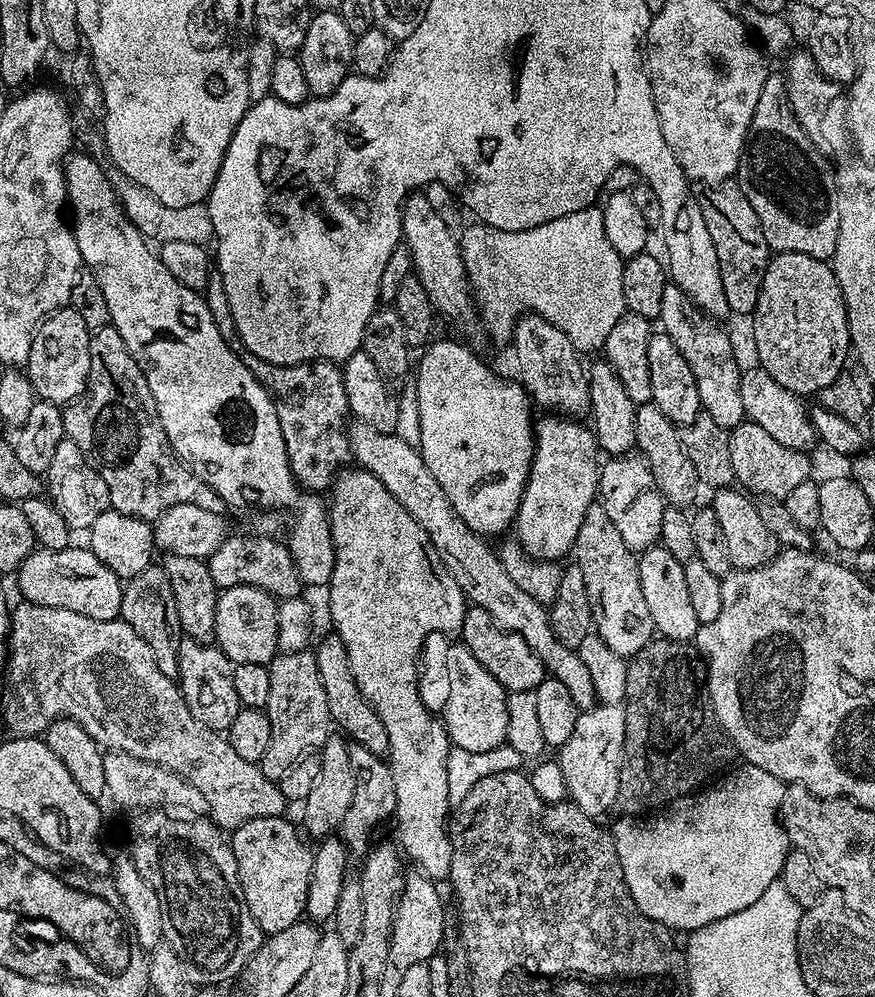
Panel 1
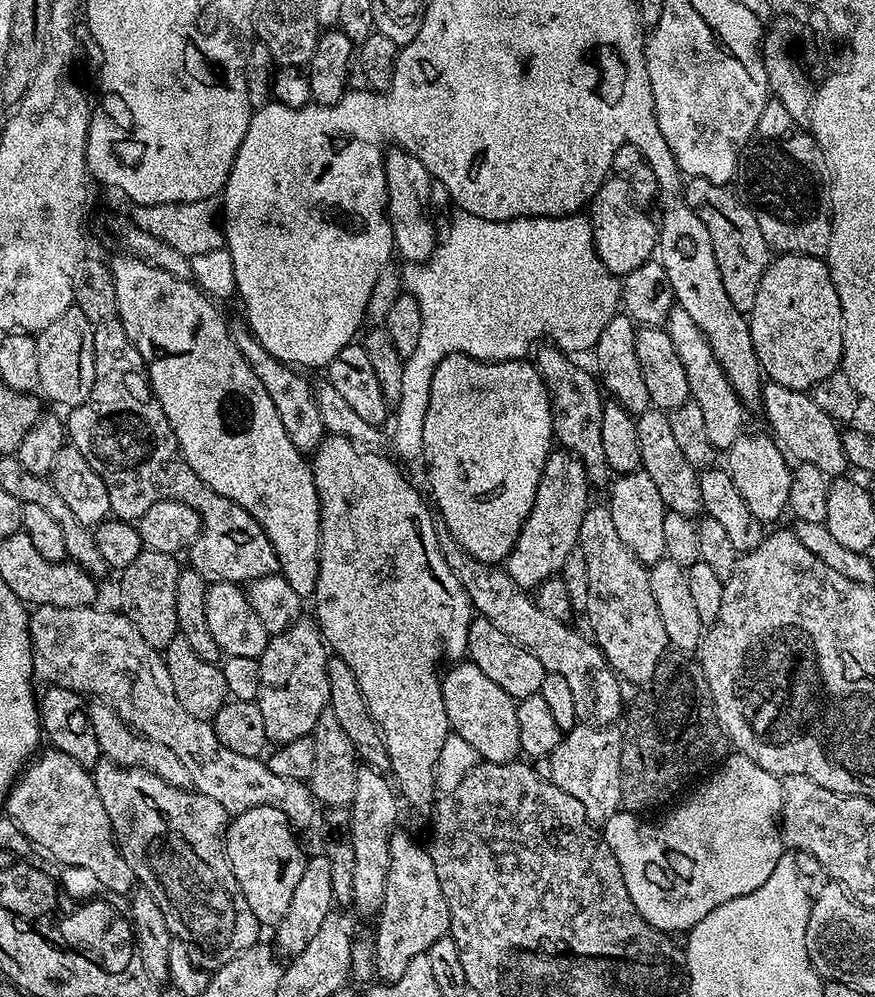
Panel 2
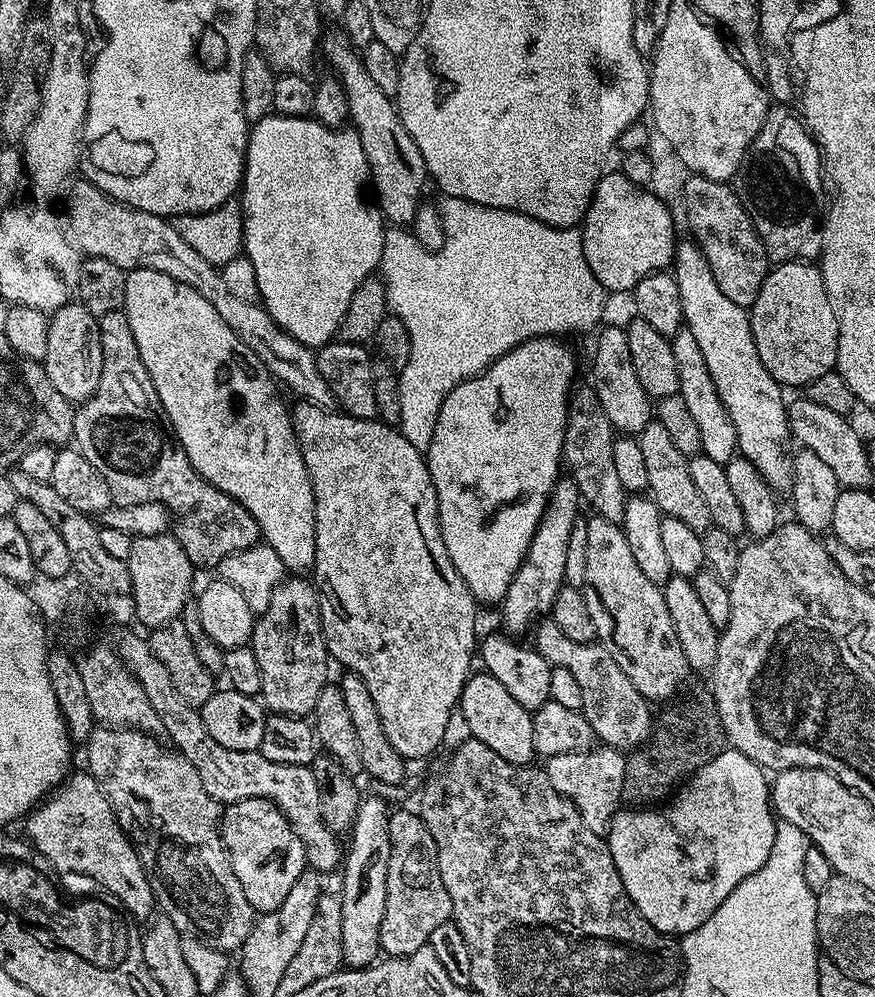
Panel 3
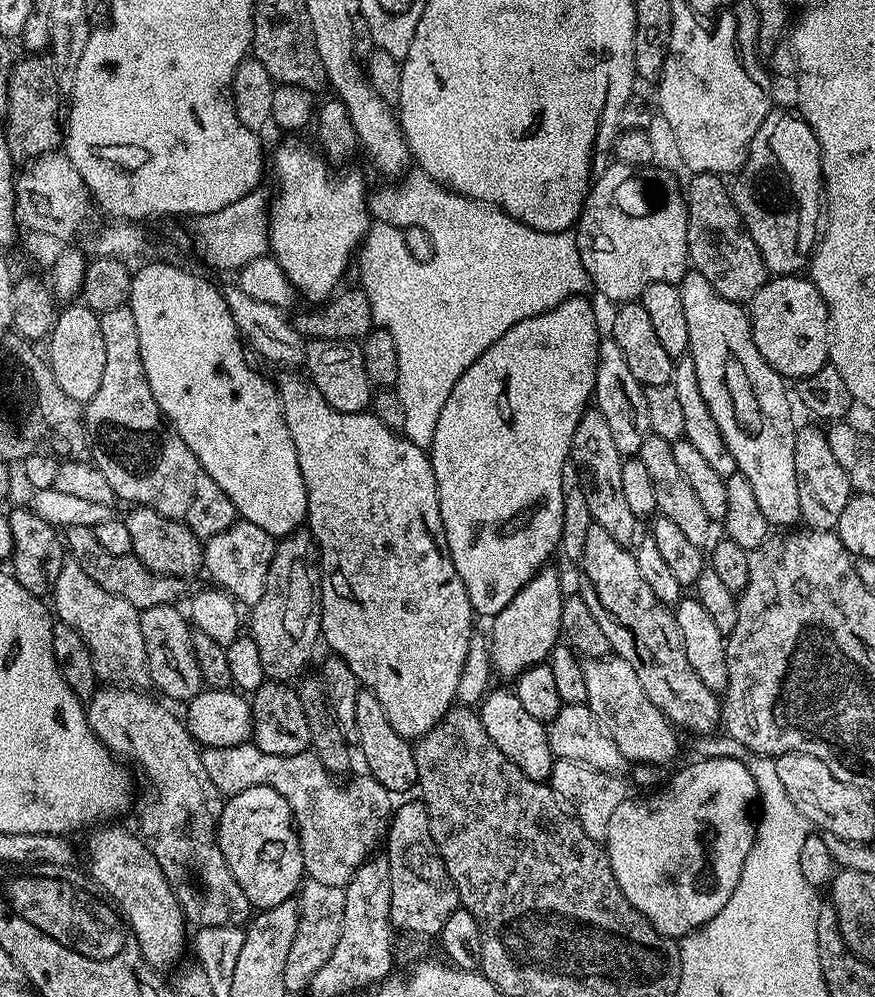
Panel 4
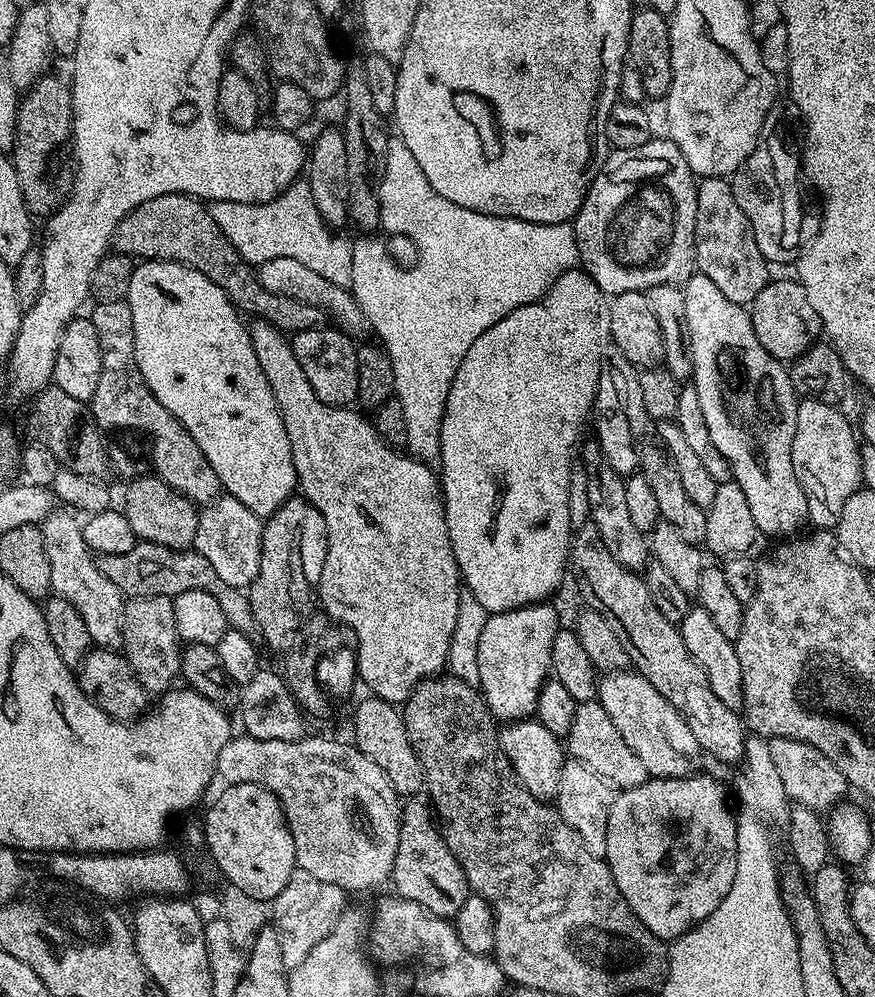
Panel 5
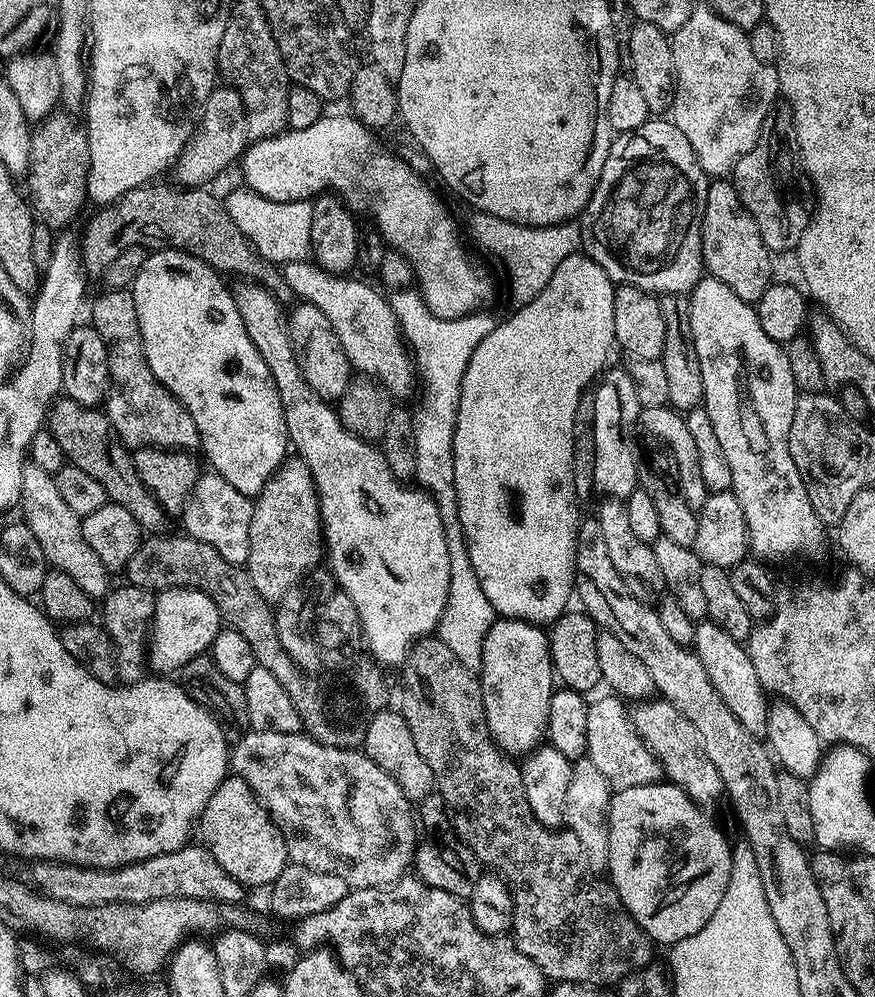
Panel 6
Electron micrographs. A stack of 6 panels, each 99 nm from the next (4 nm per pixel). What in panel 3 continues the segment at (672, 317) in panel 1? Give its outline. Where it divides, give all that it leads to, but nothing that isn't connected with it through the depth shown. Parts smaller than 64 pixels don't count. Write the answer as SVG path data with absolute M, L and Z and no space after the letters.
M685 326L671 337L674 350L674 362L678 362L678 386L682 402L686 402L694 422L698 426L698 438L702 438L701 453L714 462L726 465L738 454L736 447L736 431L734 422L730 422L730 414L726 414L726 406L722 406L722 398L718 398L718 390L714 390L714 378L710 378L710 370L702 358L702 349L694 339L694 334Z

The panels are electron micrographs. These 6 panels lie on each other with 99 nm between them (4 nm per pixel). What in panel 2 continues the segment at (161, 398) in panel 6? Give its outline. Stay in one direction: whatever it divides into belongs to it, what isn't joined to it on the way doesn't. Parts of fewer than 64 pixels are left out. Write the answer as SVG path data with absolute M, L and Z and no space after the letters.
M111 316L105 320L95 321L94 324L94 386L90 390L90 398L86 398L84 404L80 404L77 408L71 409L66 416L66 436L67 439L77 448L82 450L82 454L86 458L86 462L90 462L90 466L94 466L94 470L102 478L102 482L106 482L106 494L110 494L110 506L112 507L111 515L118 520L137 521L142 514L146 514L146 510L150 510L150 506L154 506L154 502L162 502L163 500L177 500L186 506L190 506L190 510L194 510L200 519L200 533L198 538L193 542L192 547L187 549L187 563L198 574L202 574L202 578L207 580L209 584L221 584L222 582L230 582L231 584L247 585L249 580L257 580L263 576L277 575L280 563L276 557L274 546L270 542L270 538L266 538L266 534L262 530L262 526L258 526L258 522L246 510L242 510L242 506L238 506L230 498L226 498L222 494L218 494L218 490L214 490L210 486L206 486L206 482L202 482L202 478L198 478L198 474L194 474L194 470L190 466L190 462L186 462L186 458L180 449L178 438L174 434L174 430L170 426L170 422L166 418L166 414L162 410L162 406L158 402L158 398L152 392L152 384L148 381L148 368L144 364L142 354L138 354L138 350L130 342L130 338L126 334L126 330L122 326L122 322L116 317Z

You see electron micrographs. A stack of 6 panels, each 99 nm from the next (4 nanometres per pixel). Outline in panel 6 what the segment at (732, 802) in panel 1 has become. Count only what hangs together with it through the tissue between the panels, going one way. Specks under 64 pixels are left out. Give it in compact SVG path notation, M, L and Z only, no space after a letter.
M671 782L621 788L608 804L610 854L607 875L626 910L657 945L671 946L682 942L682 938L690 938L690 934L698 934L698 930L710 922L714 910L718 910L722 894L726 894L726 886L730 882L732 844L704 812L707 811Z

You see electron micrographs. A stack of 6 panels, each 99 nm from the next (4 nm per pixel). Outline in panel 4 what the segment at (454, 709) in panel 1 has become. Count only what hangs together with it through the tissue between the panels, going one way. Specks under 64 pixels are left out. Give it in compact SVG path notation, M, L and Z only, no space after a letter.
M515 691L492 692L478 707L478 715L486 734L490 734L490 742L526 774L526 778L547 781L552 775L553 755L548 741L548 729L545 721L534 718L528 713L522 702L518 702Z

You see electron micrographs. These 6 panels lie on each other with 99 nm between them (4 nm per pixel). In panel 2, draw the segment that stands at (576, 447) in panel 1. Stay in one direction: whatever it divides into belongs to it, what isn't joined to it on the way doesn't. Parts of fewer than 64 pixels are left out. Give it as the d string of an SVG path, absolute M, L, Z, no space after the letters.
M553 450L542 470L534 506L506 561L508 577L519 588L535 590L542 582L563 573L564 563L580 542L578 530L582 530L582 518L586 518L586 510L590 507L588 491L588 475L579 458L570 452Z

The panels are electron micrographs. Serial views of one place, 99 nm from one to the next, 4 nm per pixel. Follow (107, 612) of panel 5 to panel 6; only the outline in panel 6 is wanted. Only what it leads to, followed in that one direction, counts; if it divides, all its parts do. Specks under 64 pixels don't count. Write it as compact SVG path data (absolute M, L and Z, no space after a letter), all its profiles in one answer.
M25 463L22 470L22 494L20 496L19 507L24 508L23 523L34 530L34 538L38 538L38 543L42 545L42 550L46 554L49 565L55 571L68 574L82 588L88 596L93 598L103 598L110 591L108 576L110 569L102 566L102 558L90 550L86 538L82 538L81 517L66 506L66 501L62 499L62 494L58 494L55 476L46 474L32 463Z

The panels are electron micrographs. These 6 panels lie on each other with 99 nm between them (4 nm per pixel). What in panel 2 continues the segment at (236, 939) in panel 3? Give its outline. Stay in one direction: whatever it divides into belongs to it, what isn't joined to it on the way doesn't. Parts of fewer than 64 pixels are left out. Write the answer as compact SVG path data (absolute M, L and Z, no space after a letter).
M101 759L94 775L98 798L102 798L102 806L106 806L112 836L122 858L126 858L139 887L154 894L154 902L158 902L162 909L170 934L186 942L190 958L194 958L198 967L218 969L230 962L230 958L238 958L242 950L257 944L262 926L250 911L246 894L242 894L238 878L234 878L234 870L224 853L224 833L228 830L230 813L218 806L214 798L195 790L170 786L158 778L158 774L145 768L122 768L110 760Z

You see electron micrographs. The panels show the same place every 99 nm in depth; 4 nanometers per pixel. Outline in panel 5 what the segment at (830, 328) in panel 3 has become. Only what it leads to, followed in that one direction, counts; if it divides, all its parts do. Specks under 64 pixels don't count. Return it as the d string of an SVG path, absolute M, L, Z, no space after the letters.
M773 279L754 298L750 305L752 325L758 342L766 351L781 362L791 362L805 352L811 344L817 343L822 336L822 325L814 306L810 306L810 298L806 298L806 290L799 280Z

